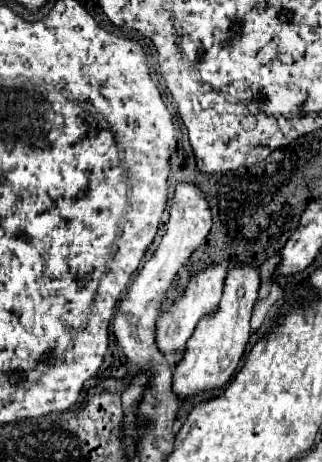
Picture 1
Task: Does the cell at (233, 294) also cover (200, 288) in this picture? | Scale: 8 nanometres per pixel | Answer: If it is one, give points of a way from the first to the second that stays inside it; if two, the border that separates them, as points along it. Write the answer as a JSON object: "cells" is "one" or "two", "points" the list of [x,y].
{"cells":"two","points":[[178,365],[186,354],[188,341],[195,333],[199,322],[204,317],[211,316],[211,314],[214,314],[219,309],[225,278],[230,267]]}

